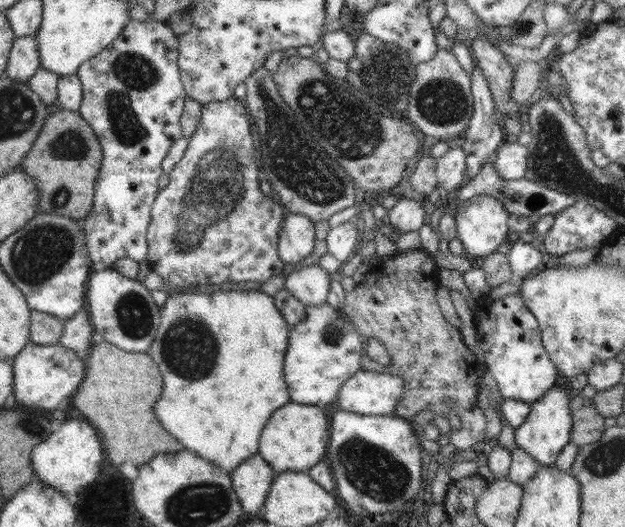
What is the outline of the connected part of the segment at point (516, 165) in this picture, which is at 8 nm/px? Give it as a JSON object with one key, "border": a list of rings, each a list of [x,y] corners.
{"border":[[[513,138],[506,139],[493,155],[493,165],[497,173],[507,180],[520,180],[525,177],[526,159],[529,150]]]}

